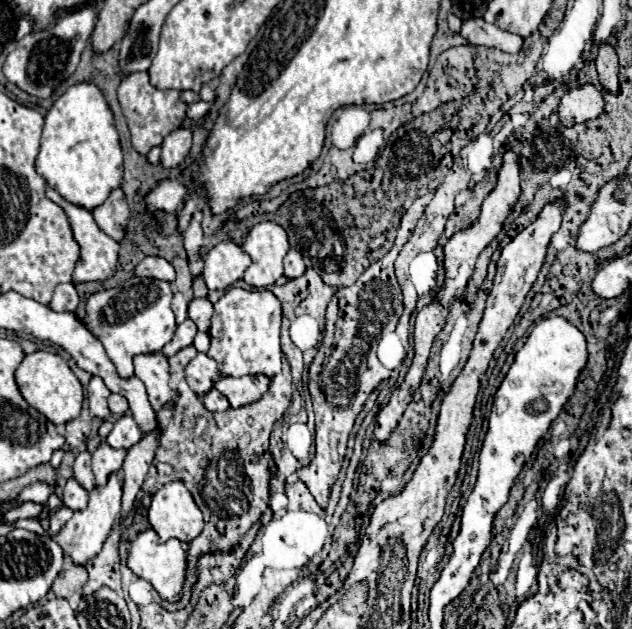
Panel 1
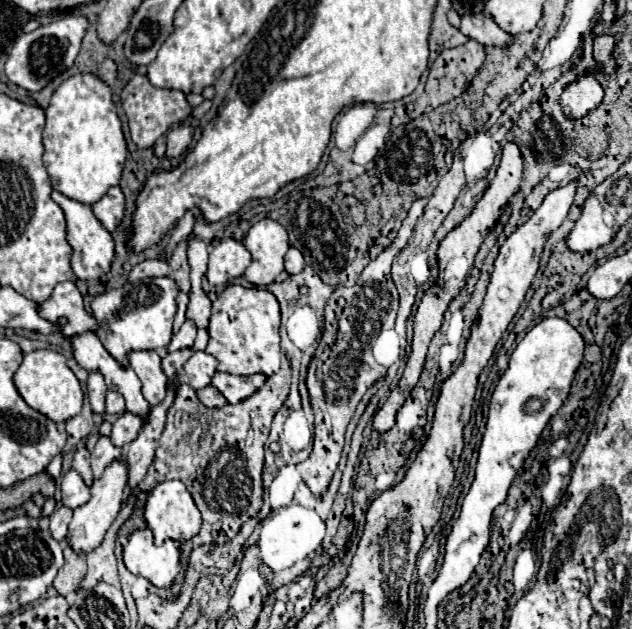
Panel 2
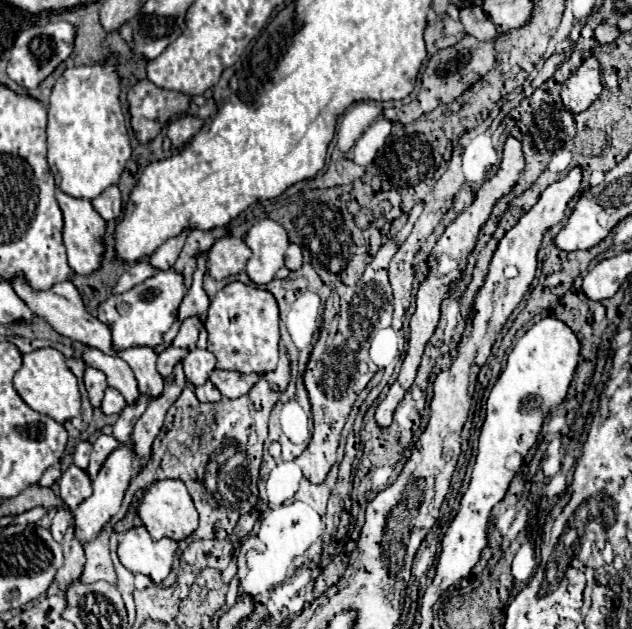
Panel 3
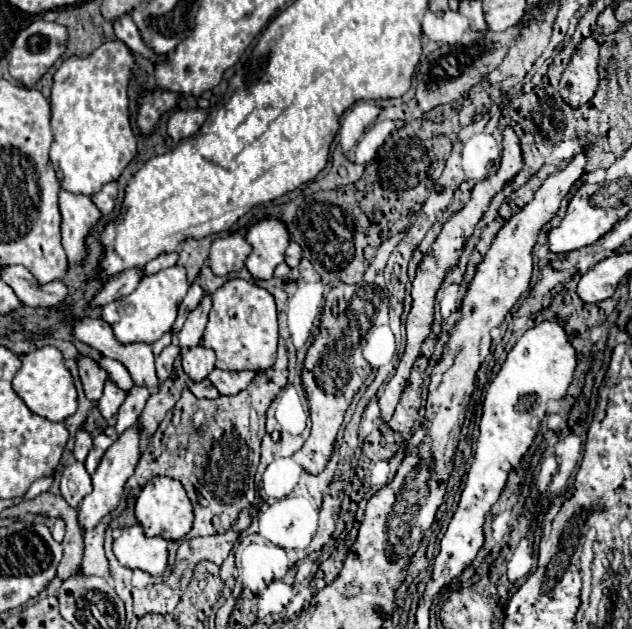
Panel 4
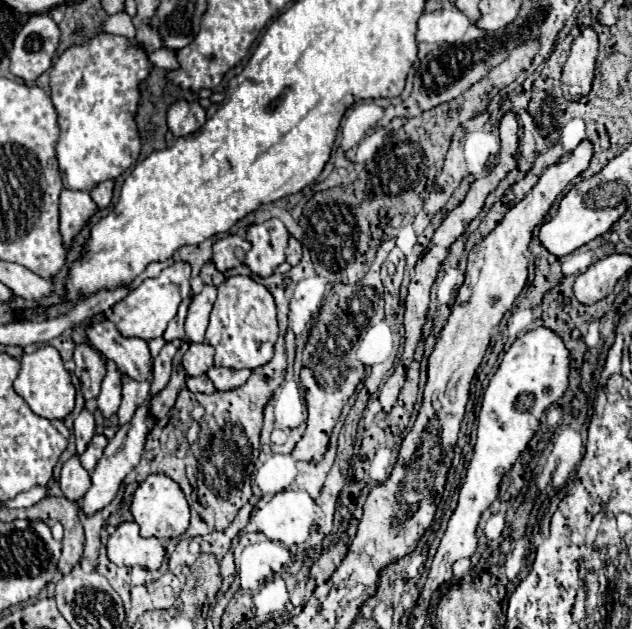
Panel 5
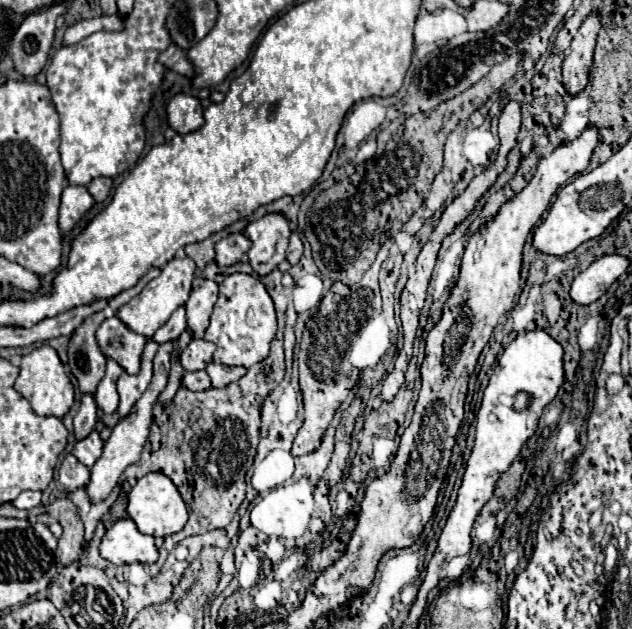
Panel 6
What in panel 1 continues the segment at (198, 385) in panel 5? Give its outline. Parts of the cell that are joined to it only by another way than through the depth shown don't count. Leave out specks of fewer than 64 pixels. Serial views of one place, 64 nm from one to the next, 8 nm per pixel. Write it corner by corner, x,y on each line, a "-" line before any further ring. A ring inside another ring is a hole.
212,388
212,392
206,392
206,394
202,396
202,402
204,402
204,406
206,406
208,410
212,410
212,412
222,412
222,410
230,408
228,400
224,400
224,396
222,396
220,392
216,392
216,388

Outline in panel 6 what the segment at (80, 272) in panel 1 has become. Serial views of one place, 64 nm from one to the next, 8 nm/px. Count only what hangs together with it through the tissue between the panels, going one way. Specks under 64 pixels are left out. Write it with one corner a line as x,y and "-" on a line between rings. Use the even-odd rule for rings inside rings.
66,186
60,204
60,230
70,232
74,224
92,208
94,198
84,186

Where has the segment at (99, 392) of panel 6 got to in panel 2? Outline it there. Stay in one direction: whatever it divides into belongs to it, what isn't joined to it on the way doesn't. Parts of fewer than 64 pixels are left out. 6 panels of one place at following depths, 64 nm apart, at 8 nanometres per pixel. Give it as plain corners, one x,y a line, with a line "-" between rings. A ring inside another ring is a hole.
108,392
106,394
106,414
122,414
126,410
124,398
118,392

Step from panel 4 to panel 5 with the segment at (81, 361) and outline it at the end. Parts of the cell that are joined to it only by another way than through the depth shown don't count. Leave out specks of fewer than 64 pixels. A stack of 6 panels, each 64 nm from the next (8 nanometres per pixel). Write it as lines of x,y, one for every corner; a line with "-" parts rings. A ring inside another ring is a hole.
86,340
82,344
76,344
74,348
74,374
80,378
80,390
86,400
92,400
100,392
100,382
106,374
106,362
98,354
96,348
92,348
92,342

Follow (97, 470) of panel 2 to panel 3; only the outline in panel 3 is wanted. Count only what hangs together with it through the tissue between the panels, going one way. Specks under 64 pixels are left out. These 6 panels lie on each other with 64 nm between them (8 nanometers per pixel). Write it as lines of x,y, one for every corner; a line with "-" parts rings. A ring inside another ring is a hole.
100,434
96,438
96,442
92,444
92,454
90,454
90,464
88,464
88,474
90,478
94,478
100,470
100,466
104,464
106,456
118,446
118,440
114,436
106,436
106,434

